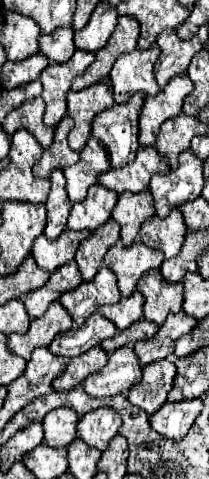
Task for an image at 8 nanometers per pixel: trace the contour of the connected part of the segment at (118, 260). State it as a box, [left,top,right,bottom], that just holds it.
[104,241,164,297]

